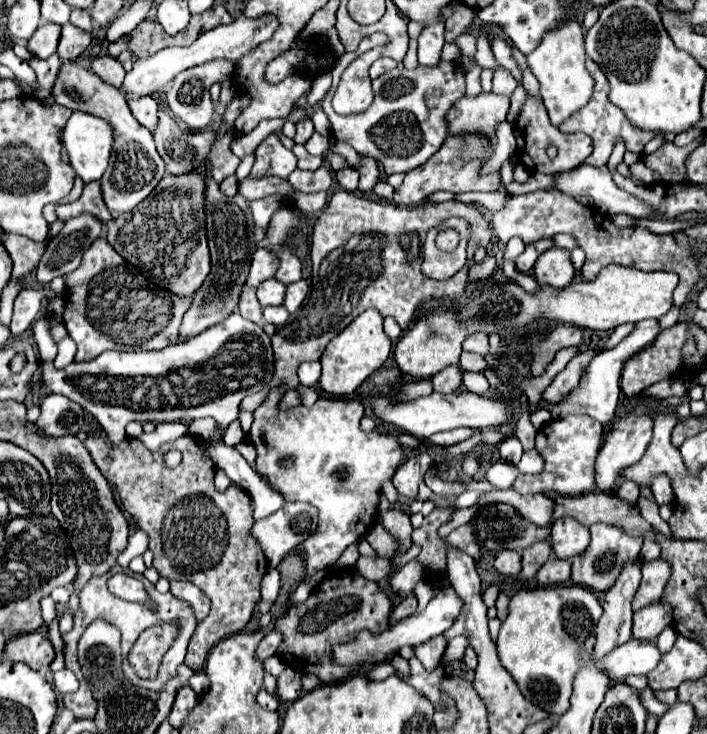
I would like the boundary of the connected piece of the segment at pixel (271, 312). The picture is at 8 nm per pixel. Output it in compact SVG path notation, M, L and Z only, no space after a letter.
M278 305L278 307L264 307L264 319L268 323L272 323L272 325L284 325L286 319L288 319L288 315L290 313L282 305Z

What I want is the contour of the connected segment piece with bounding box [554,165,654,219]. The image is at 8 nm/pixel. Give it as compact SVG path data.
M580 165L570 171L560 171L556 177L556 189L570 197L592 197L596 207L606 215L628 213L634 219L650 217L654 211L646 203L638 201L636 197L628 195L626 191L618 189L612 181L608 167L592 167Z

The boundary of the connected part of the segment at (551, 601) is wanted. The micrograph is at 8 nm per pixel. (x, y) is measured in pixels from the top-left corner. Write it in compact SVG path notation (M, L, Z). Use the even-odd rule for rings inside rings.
M556 585L518 591L498 635L498 657L518 683L522 695L540 709L560 717L570 707L576 671L592 657L594 627L602 615L592 591L576 585Z

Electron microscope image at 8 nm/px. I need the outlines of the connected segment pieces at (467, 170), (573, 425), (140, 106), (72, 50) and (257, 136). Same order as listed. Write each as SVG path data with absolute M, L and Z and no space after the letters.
M456 135L456 137L446 137L444 145L428 163L412 169L406 173L404 181L400 187L394 189L394 203L396 205L406 205L414 207L422 203L428 195L436 191L452 191L452 193L468 193L468 191L498 191L500 189L500 173L492 173L488 177L480 177L478 171L486 159L490 159L492 147L484 143L478 135Z
M564 415L540 427L536 451L544 459L544 469L536 475L518 475L512 489L520 495L584 495L594 491L594 459L604 443L604 427L586 415Z
M146 95L146 97L138 97L138 99L130 99L128 107L130 107L132 115L140 121L140 125L144 125L150 131L156 129L156 123L158 123L158 103L156 103L154 97Z
M66 23L62 27L62 35L60 35L60 43L58 43L58 57L66 59L66 61L74 61L78 59L92 43L92 35L86 31L80 31L78 27L74 27L72 23Z
M284 119L262 121L262 123L260 123L254 131L250 131L248 135L242 135L242 137L234 139L234 141L232 141L232 151L234 151L240 159L244 159L248 153L252 153L252 151L260 145L260 141L262 141L268 133L272 133L272 131L280 131L282 125L284 125Z

